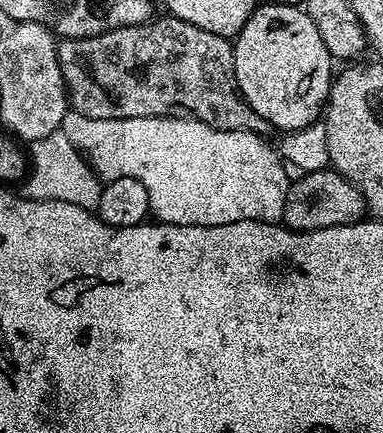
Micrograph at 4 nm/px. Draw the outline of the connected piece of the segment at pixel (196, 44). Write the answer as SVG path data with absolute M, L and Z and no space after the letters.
M155 16L145 25L125 25L95 37L75 37L61 42L63 73L72 92L73 108L92 119L186 117L224 131L269 134L270 124L256 115L238 90L233 44L220 35L212 35L212 31L184 23L179 17L161 16Z

